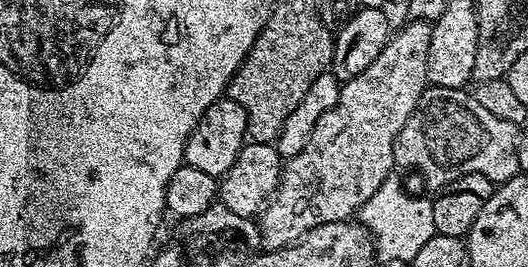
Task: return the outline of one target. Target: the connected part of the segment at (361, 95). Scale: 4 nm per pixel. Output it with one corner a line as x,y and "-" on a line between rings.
408,20
406,24
400,33
399,30
392,32
381,55
377,55
377,59
373,59
373,63
369,63
369,67
361,71
361,75
340,84
339,102
329,107
329,111
325,111
321,119
317,119
317,127
313,127
309,143
305,143
305,147
301,147
297,155
286,158
279,185
257,217
259,240
264,250
294,245
318,225
354,218
366,200
372,198
373,193
392,176
391,169
396,168
398,139
409,123
424,89
428,88
431,25
426,21
413,20

